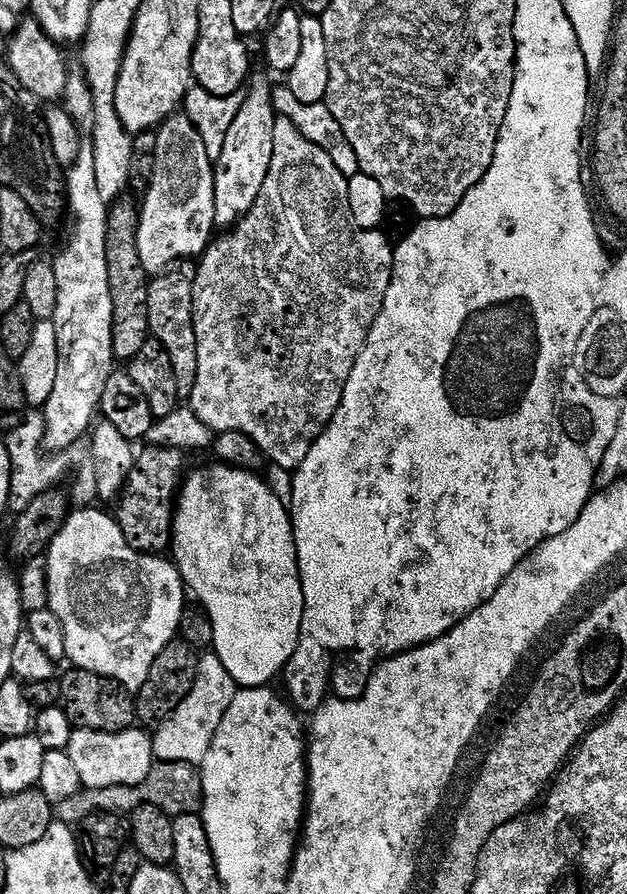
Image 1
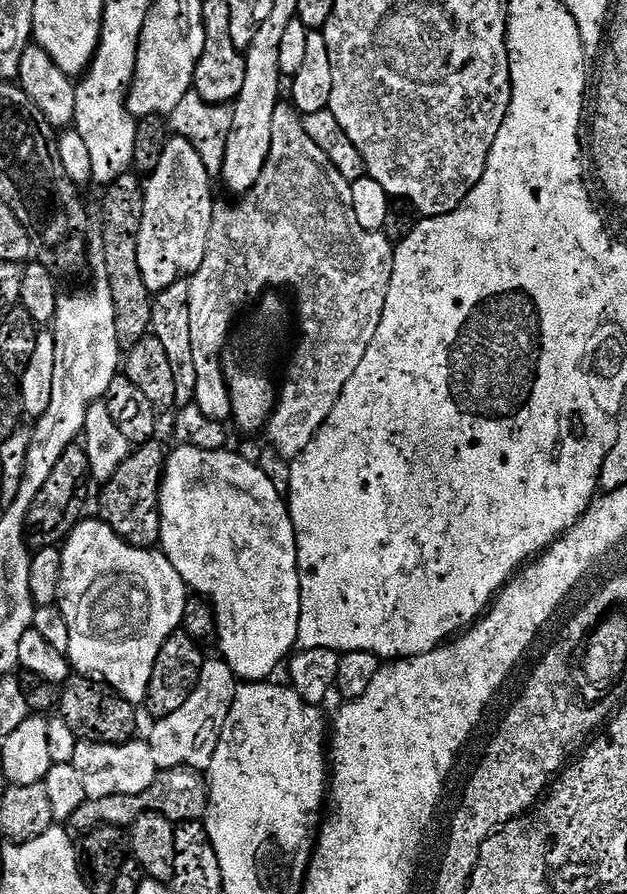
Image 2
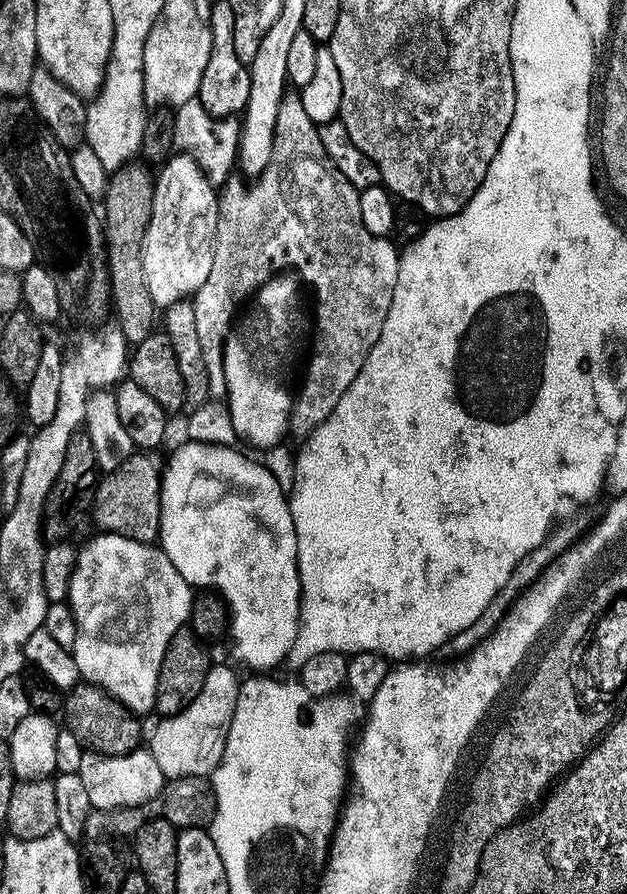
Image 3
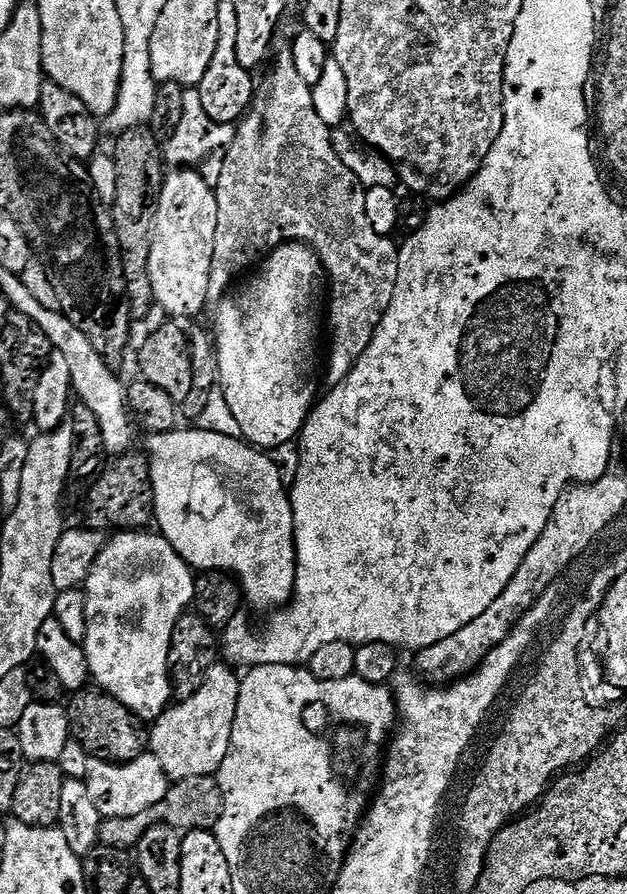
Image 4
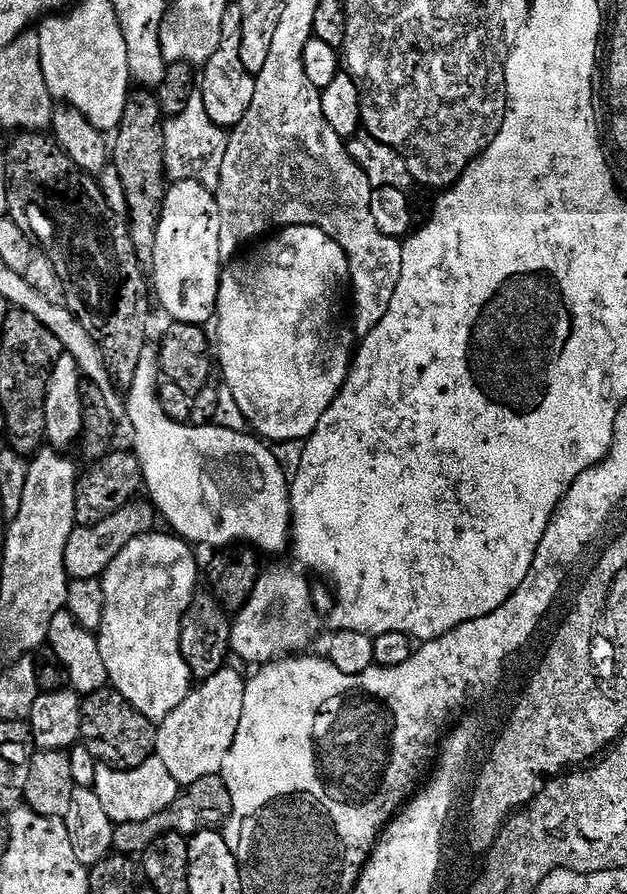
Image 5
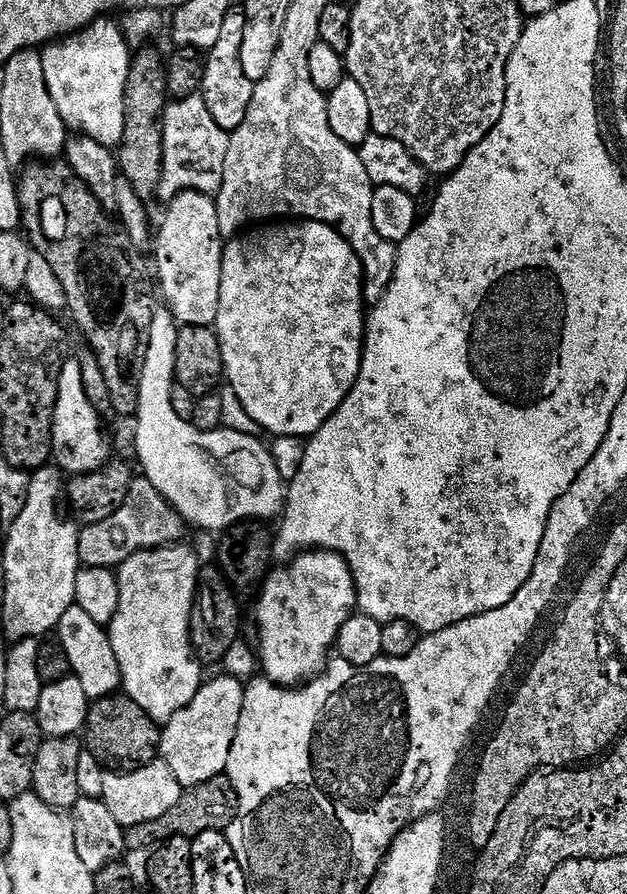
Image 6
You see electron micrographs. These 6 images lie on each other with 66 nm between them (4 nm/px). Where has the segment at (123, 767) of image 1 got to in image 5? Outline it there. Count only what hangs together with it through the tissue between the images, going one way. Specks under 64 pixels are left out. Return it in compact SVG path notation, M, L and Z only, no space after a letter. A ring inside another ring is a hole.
M156 755L142 762L142 766L137 768L121 770L100 766L97 769L96 777L90 784L95 789L104 811L115 825L142 822L146 818L154 818L154 814L162 814L162 810L169 808L182 791L182 786L174 778L174 774L170 774L170 770L162 766Z

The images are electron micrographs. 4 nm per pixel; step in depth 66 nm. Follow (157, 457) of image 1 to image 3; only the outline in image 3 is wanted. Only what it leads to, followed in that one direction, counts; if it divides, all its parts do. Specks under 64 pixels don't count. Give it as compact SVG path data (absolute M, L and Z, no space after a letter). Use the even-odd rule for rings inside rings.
M152 454L132 455L97 483L90 516L96 519L101 533L128 536L143 544L155 545L159 541L164 482L161 461L159 464L154 457Z

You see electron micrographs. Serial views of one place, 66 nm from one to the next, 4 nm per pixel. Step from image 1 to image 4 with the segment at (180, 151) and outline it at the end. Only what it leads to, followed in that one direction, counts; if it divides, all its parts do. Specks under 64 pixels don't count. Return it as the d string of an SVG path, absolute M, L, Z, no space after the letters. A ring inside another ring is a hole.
M191 170L169 171L156 207L148 267L152 299L172 315L169 317L196 316L209 303L210 262L214 258L216 231L218 202L213 185Z

